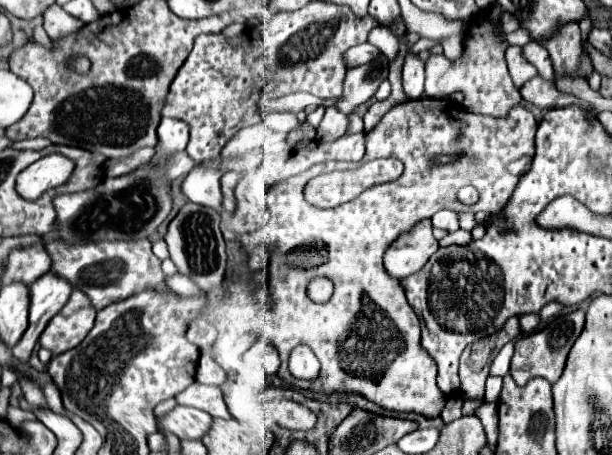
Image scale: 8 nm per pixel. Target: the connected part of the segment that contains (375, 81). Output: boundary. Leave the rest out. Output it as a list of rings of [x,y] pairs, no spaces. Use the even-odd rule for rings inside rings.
[[[384,55],[374,63],[346,69],[344,91],[334,103],[334,107],[346,115],[354,113],[358,105],[366,103],[376,93],[376,89],[386,77],[388,77],[388,59]]]

